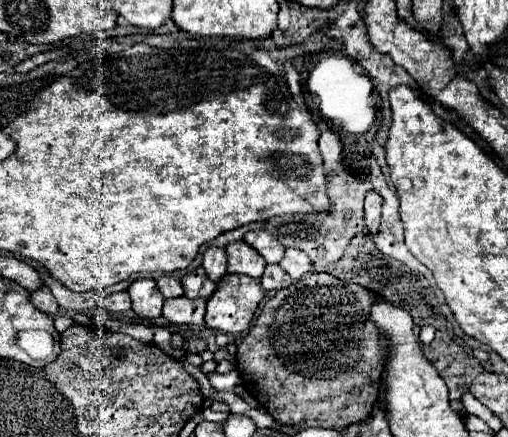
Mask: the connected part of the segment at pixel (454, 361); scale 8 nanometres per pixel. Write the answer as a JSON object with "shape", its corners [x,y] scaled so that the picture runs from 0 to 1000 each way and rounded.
{"shape":[[[860,757],[856,776],[844,789],[833,789],[833,812],[880,876],[892,941],[915,954],[919,941],[904,918],[911,899],[923,895],[927,872],[951,854],[951,835],[935,817],[923,817],[876,757]]]}

